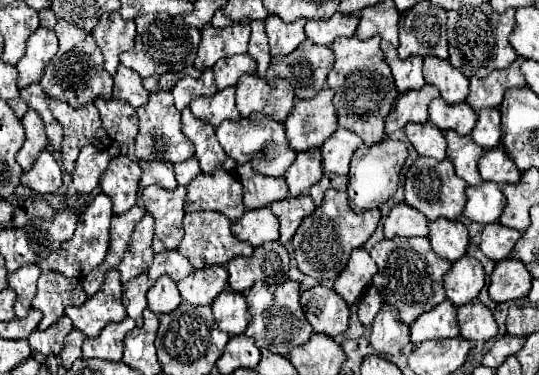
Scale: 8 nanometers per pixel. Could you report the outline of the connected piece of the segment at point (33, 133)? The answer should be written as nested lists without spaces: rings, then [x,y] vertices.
[[[28,108],[28,112],[24,114],[22,124],[24,124],[24,130],[26,130],[26,142],[18,150],[16,162],[22,166],[22,170],[30,170],[30,166],[38,158],[40,150],[48,146],[48,138],[44,134],[44,122],[42,122],[42,118],[32,108]]]

